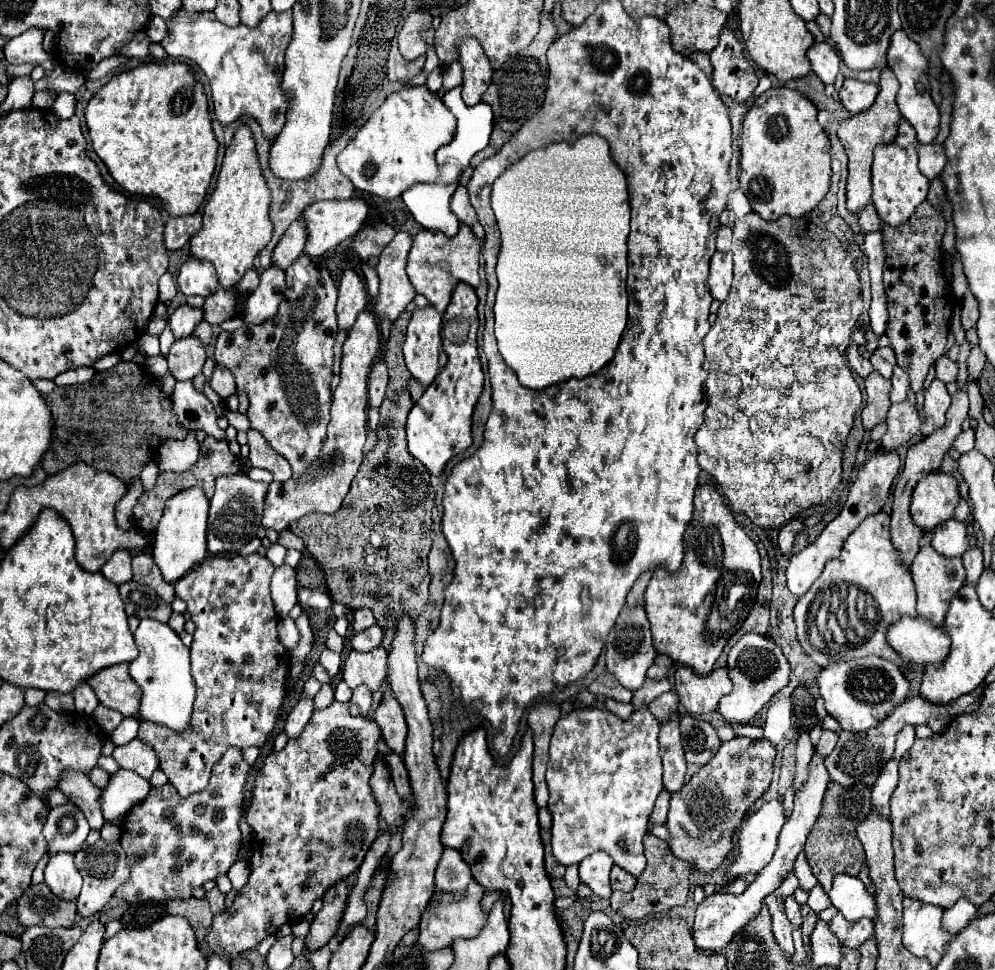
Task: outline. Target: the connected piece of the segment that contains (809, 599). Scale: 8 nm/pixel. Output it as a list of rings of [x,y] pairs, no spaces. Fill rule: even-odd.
[[[886,512],[866,516],[860,522],[844,540],[840,556],[826,564],[822,576],[794,606],[798,640],[806,654],[822,668],[830,660],[874,654],[906,672],[904,662],[886,642],[888,626],[902,616],[916,616],[916,588],[890,540],[890,516]]]

